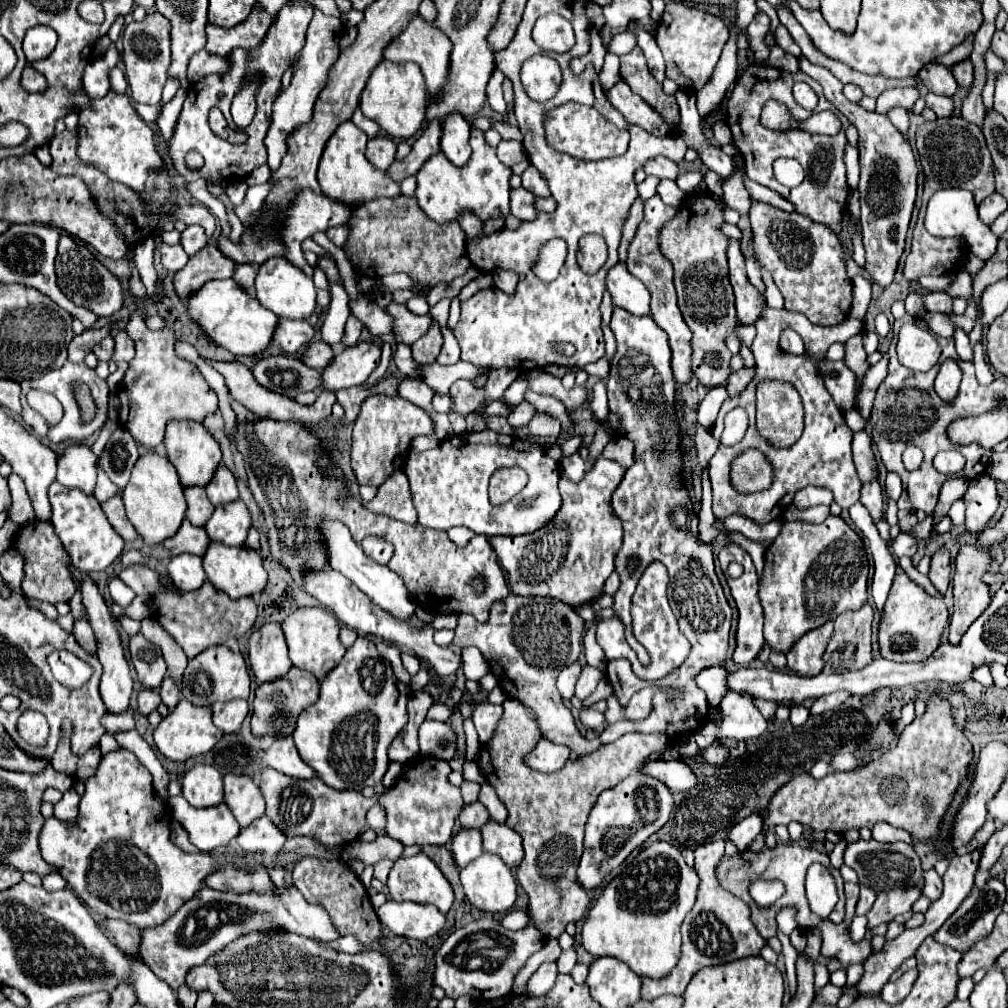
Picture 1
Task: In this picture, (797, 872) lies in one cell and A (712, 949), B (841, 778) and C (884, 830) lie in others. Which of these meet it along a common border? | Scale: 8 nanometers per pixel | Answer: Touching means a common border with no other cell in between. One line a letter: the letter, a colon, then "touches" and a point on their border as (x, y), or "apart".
A: touches (727, 889)
B: touches (756, 852)
C: apart

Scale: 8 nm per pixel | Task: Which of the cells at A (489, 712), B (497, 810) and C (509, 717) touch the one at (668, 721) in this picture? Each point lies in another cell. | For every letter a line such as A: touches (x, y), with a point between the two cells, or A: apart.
A: apart
B: apart
C: touches (641, 732)

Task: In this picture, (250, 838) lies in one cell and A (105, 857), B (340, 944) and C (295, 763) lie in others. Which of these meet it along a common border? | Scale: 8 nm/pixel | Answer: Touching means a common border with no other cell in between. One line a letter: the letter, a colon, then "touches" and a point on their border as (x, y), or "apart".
A: touches (253, 850)
B: apart
C: apart

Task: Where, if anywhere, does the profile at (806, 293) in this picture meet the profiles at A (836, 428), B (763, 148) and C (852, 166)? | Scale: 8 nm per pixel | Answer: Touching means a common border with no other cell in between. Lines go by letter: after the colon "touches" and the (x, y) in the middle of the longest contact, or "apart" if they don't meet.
A: touches (811, 321)
B: touches (819, 223)
C: apart

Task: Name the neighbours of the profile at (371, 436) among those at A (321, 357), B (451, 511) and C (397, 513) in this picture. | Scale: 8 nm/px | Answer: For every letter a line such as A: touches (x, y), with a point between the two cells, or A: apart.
A: apart
B: touches (406, 458)
C: touches (389, 476)

